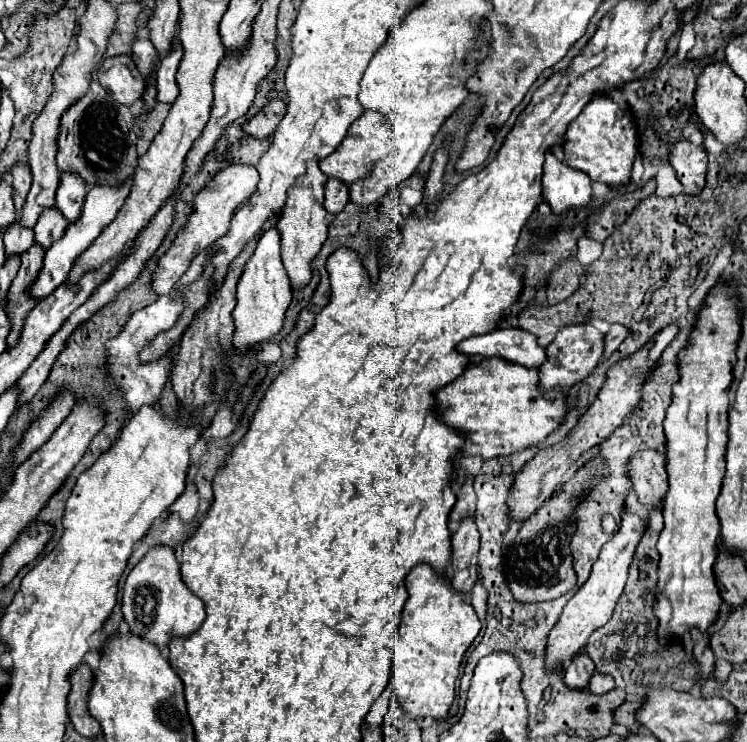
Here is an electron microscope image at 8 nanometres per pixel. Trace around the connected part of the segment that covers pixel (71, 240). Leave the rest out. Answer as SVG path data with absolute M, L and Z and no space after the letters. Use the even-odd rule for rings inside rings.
M126 182L118 188L108 188L108 186L94 186L88 194L86 194L86 200L84 200L84 208L82 208L82 216L76 224L68 226L64 236L54 242L48 250L46 250L46 256L44 256L44 266L38 274L38 280L32 284L30 288L30 294L34 298L44 298L48 296L50 292L54 292L68 276L74 260L90 246L90 242L94 242L98 238L98 234L102 232L102 228L106 228L106 224L110 224L110 220L114 220L114 216L118 214L118 208L122 206L122 202L126 200L128 192L130 192L130 184L132 182Z

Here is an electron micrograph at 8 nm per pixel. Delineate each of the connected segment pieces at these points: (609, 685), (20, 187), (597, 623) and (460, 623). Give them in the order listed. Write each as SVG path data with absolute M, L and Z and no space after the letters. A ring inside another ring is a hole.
M594 674L590 684L588 684L588 690L596 696L602 696L602 694L614 690L614 678L606 676L606 674Z
M16 164L10 172L12 176L12 198L14 198L14 206L16 212L22 212L22 204L30 192L30 184L32 184L32 176L30 176L30 168L28 164Z
M624 510L622 512L622 524L616 530L616 534L604 544L604 548L600 552L600 558L592 566L590 578L576 592L576 596L570 598L570 602L566 604L560 620L550 630L548 644L546 644L546 668L550 668L550 672L564 670L566 660L572 660L576 654L580 654L586 648L588 638L592 636L592 632L596 628L604 626L610 620L610 616L614 612L614 606L616 606L616 602L618 602L618 598L624 590L624 584L626 584L626 578L628 578L628 566L632 562L634 550L636 550L636 546L638 546L644 532L646 532L646 522L640 516Z
M416 566L408 578L410 600L402 612L400 642L394 645L393 675L394 694L410 720L422 720L432 716L444 720L454 702L454 684L460 674L460 664L480 632L480 620L462 596L428 566Z

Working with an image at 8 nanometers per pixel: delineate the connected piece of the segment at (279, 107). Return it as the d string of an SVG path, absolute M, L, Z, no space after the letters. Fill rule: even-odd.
M270 100L250 122L244 124L244 130L254 138L268 140L268 136L274 134L274 128L280 124L284 114L286 114L286 102Z

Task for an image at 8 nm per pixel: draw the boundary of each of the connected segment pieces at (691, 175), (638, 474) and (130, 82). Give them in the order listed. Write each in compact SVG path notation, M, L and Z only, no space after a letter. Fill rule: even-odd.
M680 140L670 148L670 162L678 174L680 184L684 186L684 192L690 196L698 196L706 186L706 150L694 146L692 142Z
M648 450L634 456L630 462L630 478L638 494L638 500L648 510L664 504L668 492L668 474L666 474L666 460L660 452Z
M132 56L104 58L98 70L98 82L116 102L124 106L132 106L142 98L142 92L146 90L144 84L136 84Z

